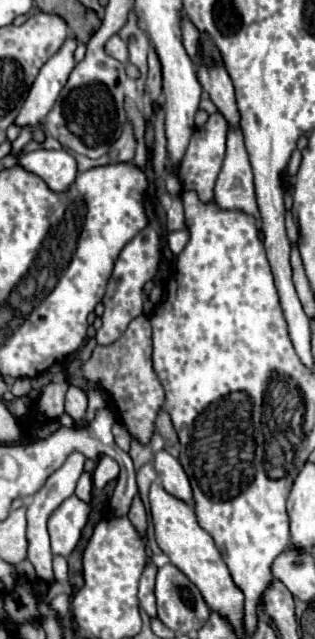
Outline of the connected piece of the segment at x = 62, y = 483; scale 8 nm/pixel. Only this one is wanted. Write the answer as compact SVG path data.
M71 452L67 456L67 460L63 462L63 466L59 470L55 470L47 482L43 484L43 488L39 492L33 494L33 498L29 500L27 504L27 542L29 542L29 554L27 554L27 560L35 566L35 572L37 572L37 578L41 582L47 582L47 584L53 584L55 582L55 576L53 576L53 552L51 552L51 544L49 544L49 534L47 534L47 520L49 516L73 494L75 490L75 484L83 472L83 464L85 464L85 456L79 454L79 452Z

